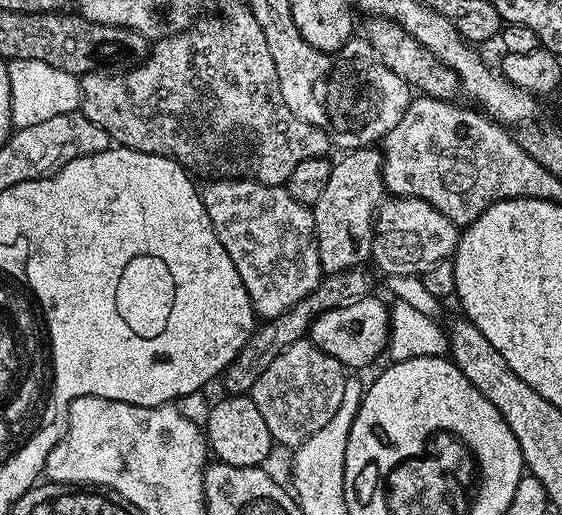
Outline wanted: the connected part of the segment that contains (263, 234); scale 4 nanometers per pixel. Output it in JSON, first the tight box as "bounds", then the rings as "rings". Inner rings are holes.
{"bounds":[200,177,324,320],"rings":[[[214,177],[211,180],[200,191],[204,209],[208,209],[212,229],[216,229],[220,245],[228,249],[228,257],[232,257],[232,265],[236,265],[236,273],[240,273],[244,289],[248,289],[255,316],[259,320],[274,319],[284,314],[289,307],[296,306],[301,299],[308,298],[317,289],[324,269],[320,253],[317,252],[311,208],[294,200],[285,186],[269,187],[257,183],[255,179],[241,177]]]}

